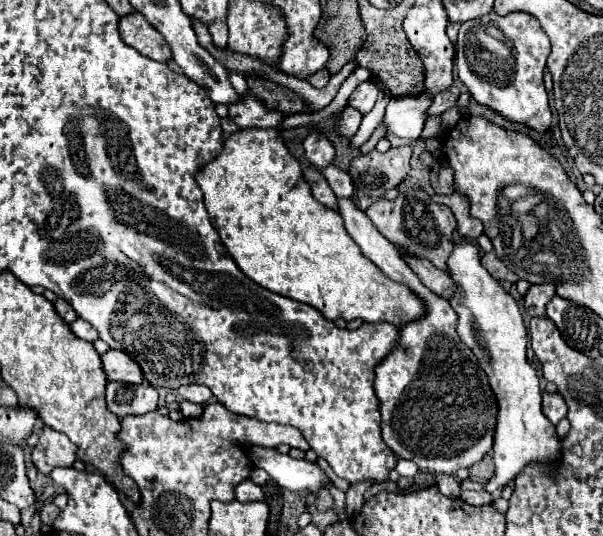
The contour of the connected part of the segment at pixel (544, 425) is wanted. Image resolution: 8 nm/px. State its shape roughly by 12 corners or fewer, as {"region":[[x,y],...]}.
{"region":[[461,240],[447,260],[457,334],[499,402],[493,494],[555,462],[517,302]]}

